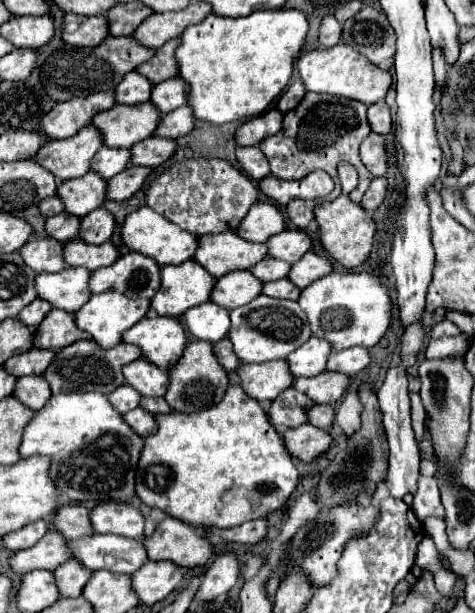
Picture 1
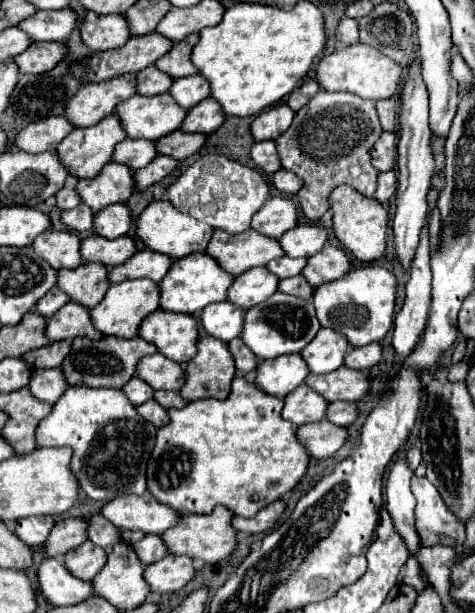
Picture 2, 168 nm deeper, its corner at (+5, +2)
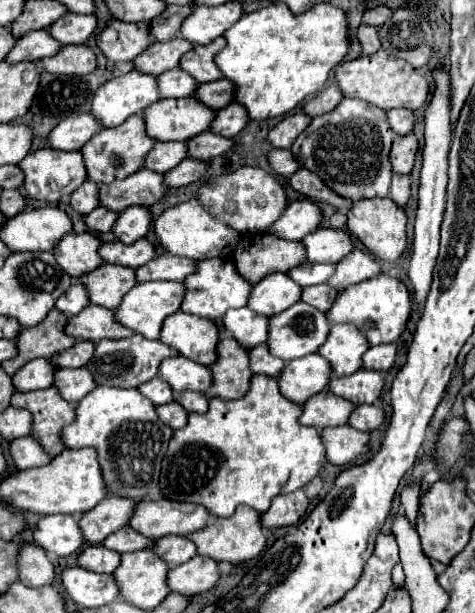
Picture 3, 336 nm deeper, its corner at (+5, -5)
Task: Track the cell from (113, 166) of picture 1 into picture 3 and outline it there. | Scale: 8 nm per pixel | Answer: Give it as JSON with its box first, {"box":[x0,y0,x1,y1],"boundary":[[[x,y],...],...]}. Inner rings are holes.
{"box":[144,142,188,172],"boundary":[[[156,142],[154,148],[144,156],[144,168],[152,172],[166,172],[168,168],[180,164],[180,160],[188,158],[184,142]]]}

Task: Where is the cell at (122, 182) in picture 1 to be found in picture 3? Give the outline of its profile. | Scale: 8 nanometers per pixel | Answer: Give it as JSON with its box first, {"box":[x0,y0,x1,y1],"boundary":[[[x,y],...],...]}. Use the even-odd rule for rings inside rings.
{"box":[164,160,206,188],"boundary":[[[182,160],[178,166],[170,168],[168,172],[164,172],[164,184],[168,188],[180,188],[180,186],[188,186],[196,180],[200,180],[206,172],[206,162],[198,162],[198,160]]]}

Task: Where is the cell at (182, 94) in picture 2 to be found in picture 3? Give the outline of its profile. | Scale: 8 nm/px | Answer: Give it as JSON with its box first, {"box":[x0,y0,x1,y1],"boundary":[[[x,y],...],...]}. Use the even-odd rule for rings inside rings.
{"box":[194,78,232,110],"boundary":[[[220,78],[214,82],[206,82],[206,84],[198,84],[194,96],[206,104],[212,110],[220,110],[224,108],[224,104],[232,102],[232,86],[228,84],[228,80]]]}

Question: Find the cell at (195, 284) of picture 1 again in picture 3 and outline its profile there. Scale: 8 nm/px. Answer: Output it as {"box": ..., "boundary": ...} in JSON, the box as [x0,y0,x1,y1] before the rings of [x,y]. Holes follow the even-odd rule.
{"box":[180,258,250,320],"boundary":[[[216,258],[216,260],[200,260],[196,266],[196,272],[186,276],[184,280],[186,292],[180,310],[188,310],[186,314],[194,314],[200,318],[220,320],[226,310],[230,308],[242,308],[246,306],[250,284],[236,272],[236,266],[230,258]]]}

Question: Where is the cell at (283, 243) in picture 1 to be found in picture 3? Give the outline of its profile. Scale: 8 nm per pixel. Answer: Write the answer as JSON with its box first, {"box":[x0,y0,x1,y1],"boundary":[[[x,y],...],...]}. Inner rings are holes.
{"box":[302,228,352,264],"boundary":[[[318,228],[316,232],[302,238],[306,248],[308,262],[328,262],[336,264],[352,250],[352,238],[346,230],[332,230],[332,228]]]}

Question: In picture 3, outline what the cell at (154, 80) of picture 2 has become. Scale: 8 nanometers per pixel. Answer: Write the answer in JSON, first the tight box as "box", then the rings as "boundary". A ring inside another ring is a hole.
{"box":[156,68,196,98],"boundary":[[[174,68],[168,72],[162,72],[160,76],[156,76],[158,82],[158,92],[162,98],[186,98],[192,96],[192,92],[196,90],[196,80],[192,80],[192,76],[188,76],[184,70]]]}

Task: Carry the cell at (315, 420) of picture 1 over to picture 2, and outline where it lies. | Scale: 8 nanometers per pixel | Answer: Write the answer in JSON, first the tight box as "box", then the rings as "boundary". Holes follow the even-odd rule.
{"box":[326,401,358,427],"boundary":[[[334,401],[328,405],[328,411],[326,411],[326,419],[342,427],[352,425],[356,417],[358,417],[358,407],[356,403],[348,403],[348,401]]]}

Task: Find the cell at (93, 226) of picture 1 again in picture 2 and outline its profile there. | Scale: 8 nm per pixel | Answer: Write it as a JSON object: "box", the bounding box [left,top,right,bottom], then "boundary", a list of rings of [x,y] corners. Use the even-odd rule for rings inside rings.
{"box":[94,203,132,239],"boundary":[[[114,203],[98,211],[94,217],[94,231],[106,239],[116,239],[130,231],[132,217],[126,203]]]}

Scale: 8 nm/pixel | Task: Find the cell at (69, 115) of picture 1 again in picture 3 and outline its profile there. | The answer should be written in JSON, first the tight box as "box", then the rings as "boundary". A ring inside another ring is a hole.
{"box":[90,70,160,128],"boundary":[[[136,70],[102,84],[90,104],[90,114],[102,128],[120,126],[128,116],[140,114],[148,104],[160,100],[156,92],[156,78]]]}

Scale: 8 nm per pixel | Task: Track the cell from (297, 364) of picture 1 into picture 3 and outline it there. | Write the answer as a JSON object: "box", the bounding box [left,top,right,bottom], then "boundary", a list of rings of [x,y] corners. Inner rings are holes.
{"box":[318,324,368,376],"boundary":[[[340,324],[330,328],[328,340],[318,348],[318,354],[328,360],[332,376],[348,376],[362,368],[362,354],[368,350],[368,342],[356,328],[344,328]]]}

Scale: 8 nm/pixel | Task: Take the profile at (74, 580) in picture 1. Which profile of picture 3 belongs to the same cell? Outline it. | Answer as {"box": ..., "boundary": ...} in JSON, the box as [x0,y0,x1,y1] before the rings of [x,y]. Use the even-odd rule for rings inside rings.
{"box":[78,546,120,574],"boundary":[[[86,546],[78,554],[78,566],[90,570],[90,572],[100,572],[100,574],[112,574],[120,564],[120,554],[112,552],[104,546]]]}

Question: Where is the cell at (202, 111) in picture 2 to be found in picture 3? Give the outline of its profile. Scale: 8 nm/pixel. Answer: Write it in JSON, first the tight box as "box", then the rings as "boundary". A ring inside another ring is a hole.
{"box":[210,102,248,138],"boundary":[[[230,102],[226,108],[216,110],[214,120],[210,122],[210,132],[220,134],[224,138],[232,138],[236,136],[248,122],[248,116],[244,112],[244,108],[240,108],[240,104]]]}

